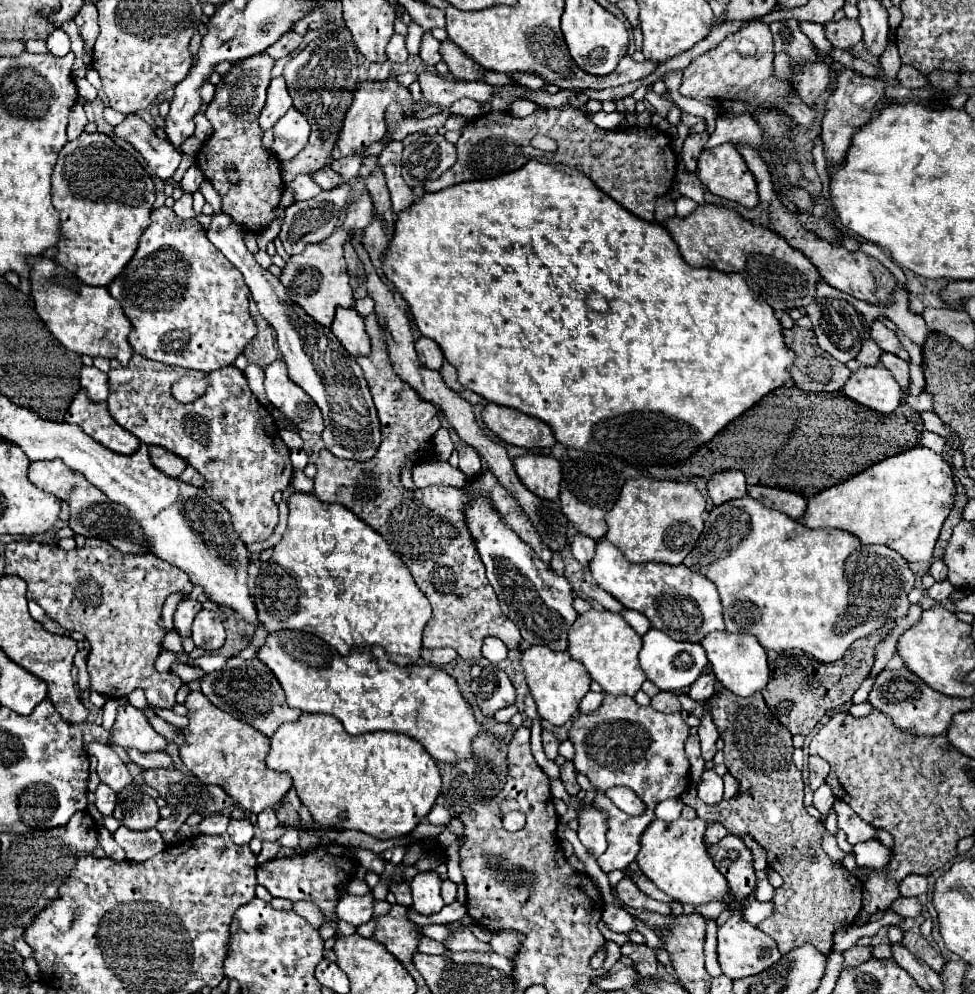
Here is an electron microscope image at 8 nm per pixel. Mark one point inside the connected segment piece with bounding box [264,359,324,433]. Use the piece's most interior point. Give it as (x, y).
(281, 392)

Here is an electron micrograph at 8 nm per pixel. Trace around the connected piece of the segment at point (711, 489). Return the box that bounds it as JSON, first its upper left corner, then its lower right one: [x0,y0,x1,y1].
[708,471,746,505]

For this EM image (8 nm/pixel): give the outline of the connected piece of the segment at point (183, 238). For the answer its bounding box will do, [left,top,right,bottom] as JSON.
[108,207,256,373]

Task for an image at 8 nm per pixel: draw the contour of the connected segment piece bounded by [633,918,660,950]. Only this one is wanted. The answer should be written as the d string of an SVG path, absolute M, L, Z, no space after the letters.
M636 918L633 919L636 925L636 930L644 935L646 944L654 950L658 949L660 947L660 941L657 935L644 923L642 923L642 921Z

